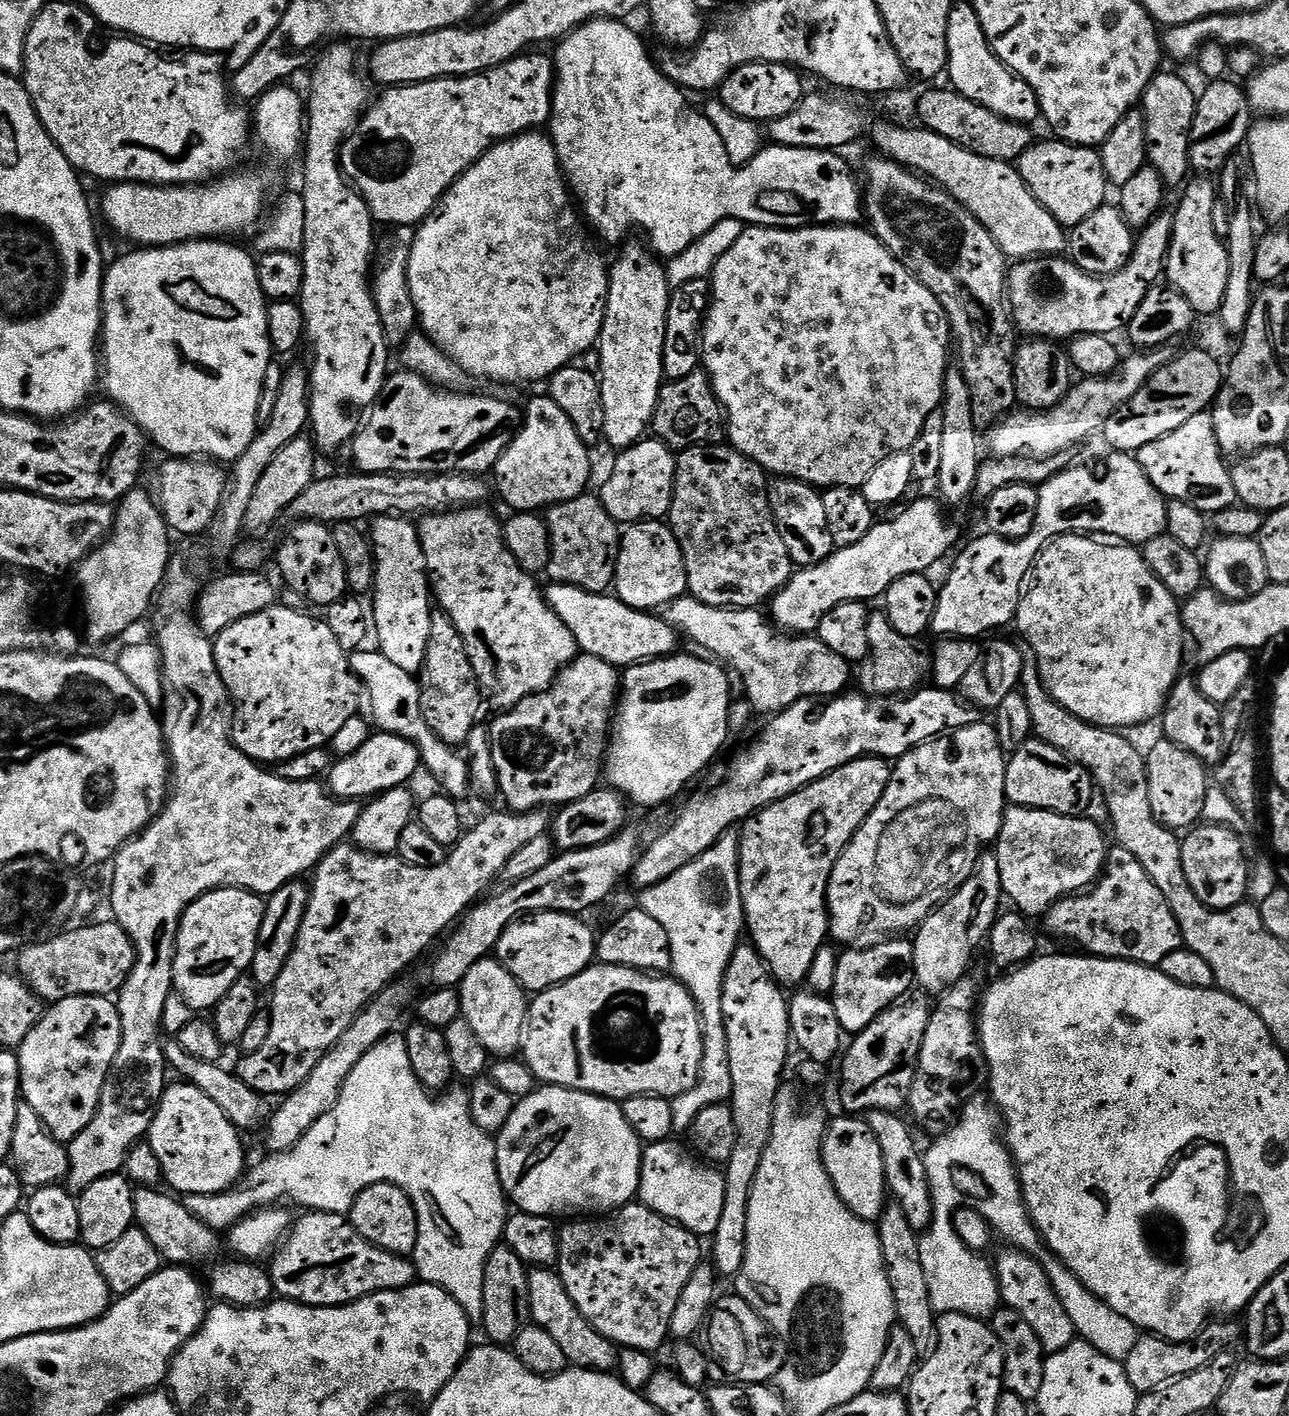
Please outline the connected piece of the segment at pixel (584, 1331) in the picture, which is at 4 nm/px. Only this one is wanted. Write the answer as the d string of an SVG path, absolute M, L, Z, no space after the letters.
M532 1268L528 1273L528 1315L531 1323L537 1324L546 1334L558 1342L562 1354L566 1354L569 1365L574 1368L589 1368L595 1372L612 1372L617 1367L617 1345L611 1344L570 1302L566 1286L562 1286L559 1271L552 1268Z

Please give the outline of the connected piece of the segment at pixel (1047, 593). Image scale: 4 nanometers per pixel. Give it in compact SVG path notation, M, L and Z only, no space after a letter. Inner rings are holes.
M1069 534L1049 540L1037 554L1036 562L1032 565L1030 579L1020 598L1014 628L1024 635L1025 642L1032 647L1032 652L1036 655L1035 667L1039 671L1040 679L1044 681L1044 687L1054 700L1066 710L1070 710L1070 714L1082 718L1088 724L1097 724L1100 728L1109 730L1128 730L1124 728L1144 724L1147 720L1155 721L1169 703L1168 695L1174 692L1181 679L1179 678L1180 663L1184 660L1184 648L1186 652L1186 637L1184 624L1180 621L1180 609L1181 605L1177 598L1148 568L1147 562L1144 561L1143 551L1139 547L1129 546L1123 542L1101 542L1088 534Z

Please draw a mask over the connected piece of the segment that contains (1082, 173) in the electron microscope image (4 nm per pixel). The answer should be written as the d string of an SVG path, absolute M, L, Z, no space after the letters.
M1051 138L1045 144L1033 143L1020 155L1020 177L1026 182L1030 194L1065 229L1076 227L1082 218L1090 218L1094 210L1104 203L1110 191L1106 174L1102 170L1100 154L1096 148L1084 148L1081 144L1068 144L1065 140Z

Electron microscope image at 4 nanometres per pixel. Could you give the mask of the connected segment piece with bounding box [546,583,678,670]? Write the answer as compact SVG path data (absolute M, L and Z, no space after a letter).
M549 583L546 599L549 606L562 618L566 630L574 634L577 649L583 655L602 658L623 670L634 664L643 664L649 660L659 660L673 655L677 651L678 633L671 628L661 615L652 612L639 612L636 608L626 606L614 594L587 592L578 586Z

